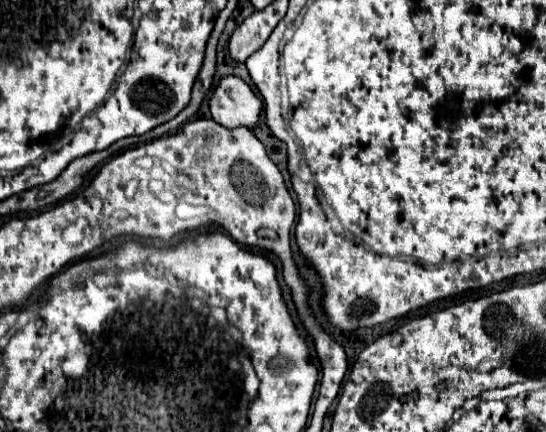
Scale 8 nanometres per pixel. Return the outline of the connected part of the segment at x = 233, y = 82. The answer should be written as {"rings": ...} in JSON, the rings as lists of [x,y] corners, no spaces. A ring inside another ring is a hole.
{"rings":[[[237,76],[223,78],[209,100],[211,116],[225,128],[257,128],[263,104],[259,96]]]}

